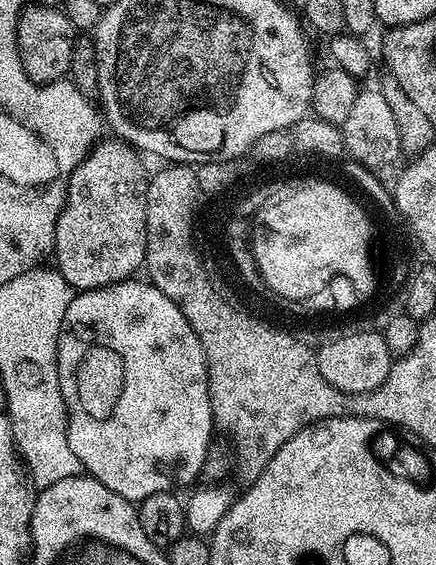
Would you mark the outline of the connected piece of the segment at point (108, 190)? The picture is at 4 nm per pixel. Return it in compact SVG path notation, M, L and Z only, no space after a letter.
M111 139L112 141L101 140L94 145L88 156L80 162L80 165L70 175L68 180L68 197L64 201L64 209L60 213L60 218L56 224L56 243L54 246L55 268L59 269L66 283L70 283L73 290L83 291L86 289L101 289L103 285L116 285L120 281L127 281L133 275L139 274L140 254L144 254L146 243L148 242L148 232L146 231L146 211L147 211L147 189L145 181L145 166L140 166L137 150L133 149L126 141Z

